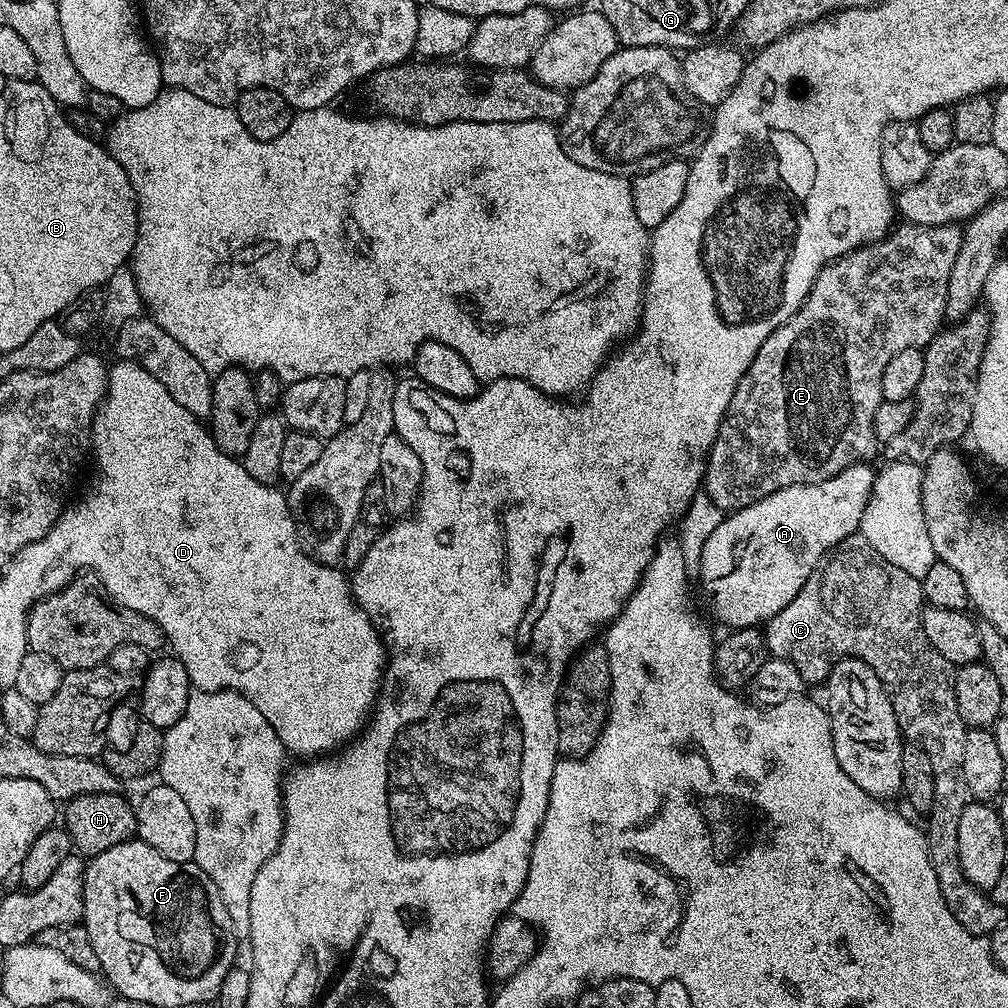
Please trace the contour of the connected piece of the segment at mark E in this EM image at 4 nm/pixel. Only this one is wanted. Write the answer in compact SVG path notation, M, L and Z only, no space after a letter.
M904 222L893 227L891 233L882 240L875 240L863 248L856 248L846 253L840 260L833 260L818 274L810 294L802 302L802 306L791 316L758 350L754 362L742 374L738 386L734 390L734 398L730 398L730 406L720 423L720 429L712 443L712 450L708 453L706 471L702 481L703 491L722 510L745 508L786 486L795 484L817 484L826 478L838 475L852 464L871 461L872 455L878 452L878 441L874 434L874 414L884 400L882 394L882 370L886 370L886 362L898 354L898 350L926 346L941 331L945 323L944 306L946 304L946 286L950 278L950 270L954 266L954 258L964 241L964 233L955 224L913 224Z

